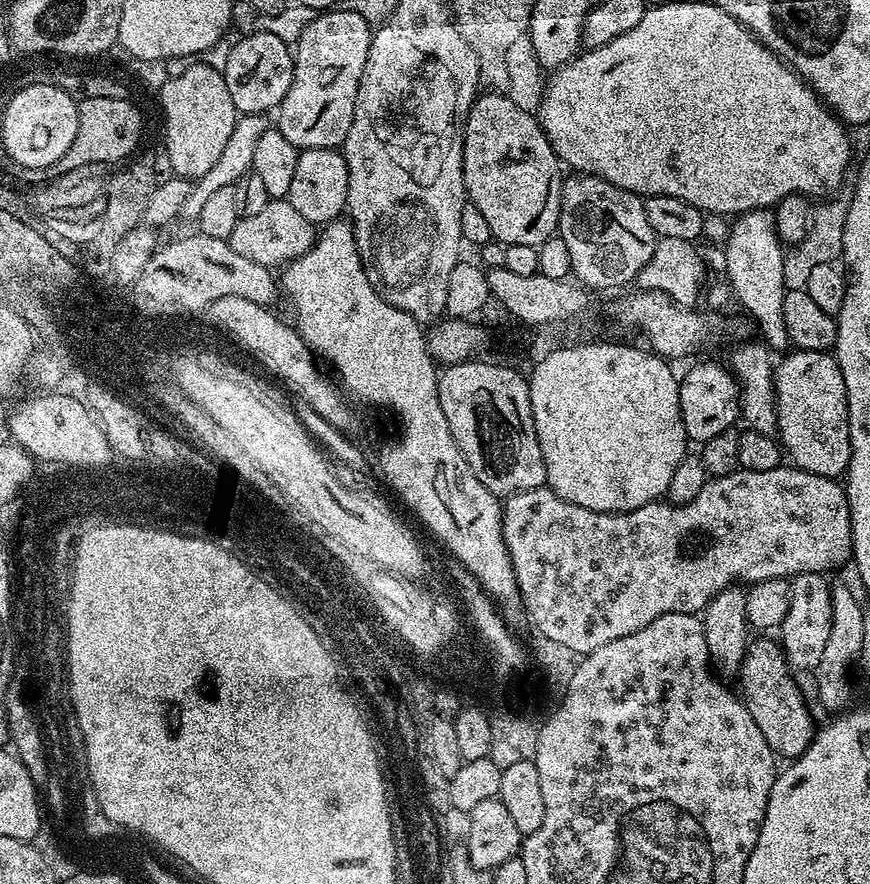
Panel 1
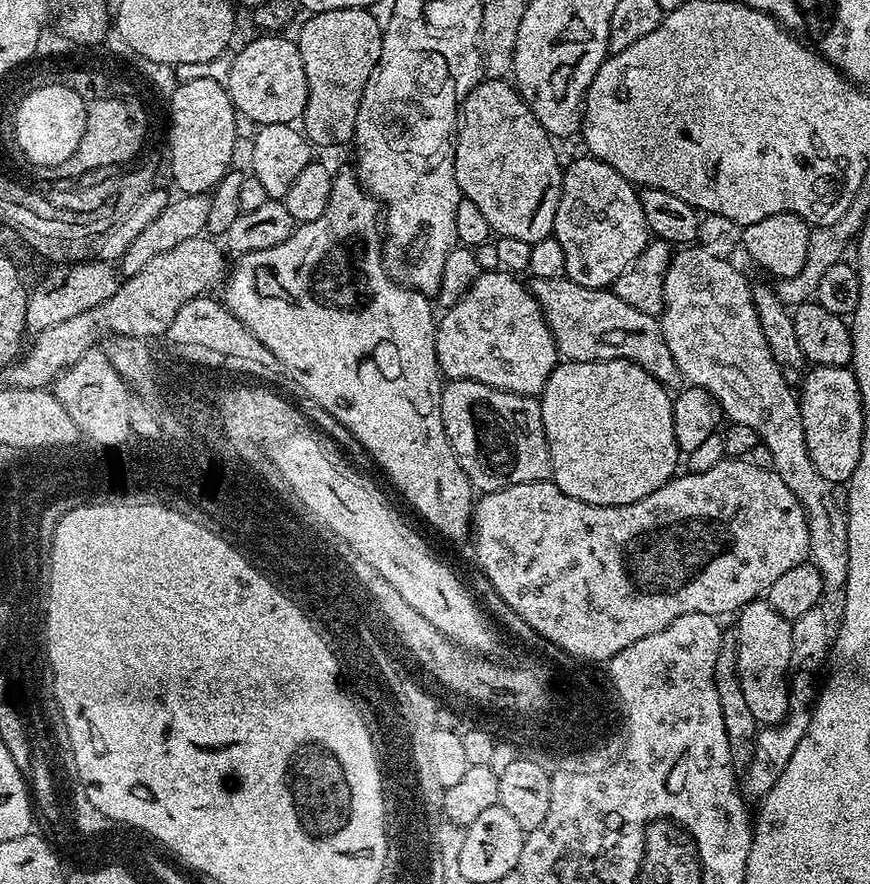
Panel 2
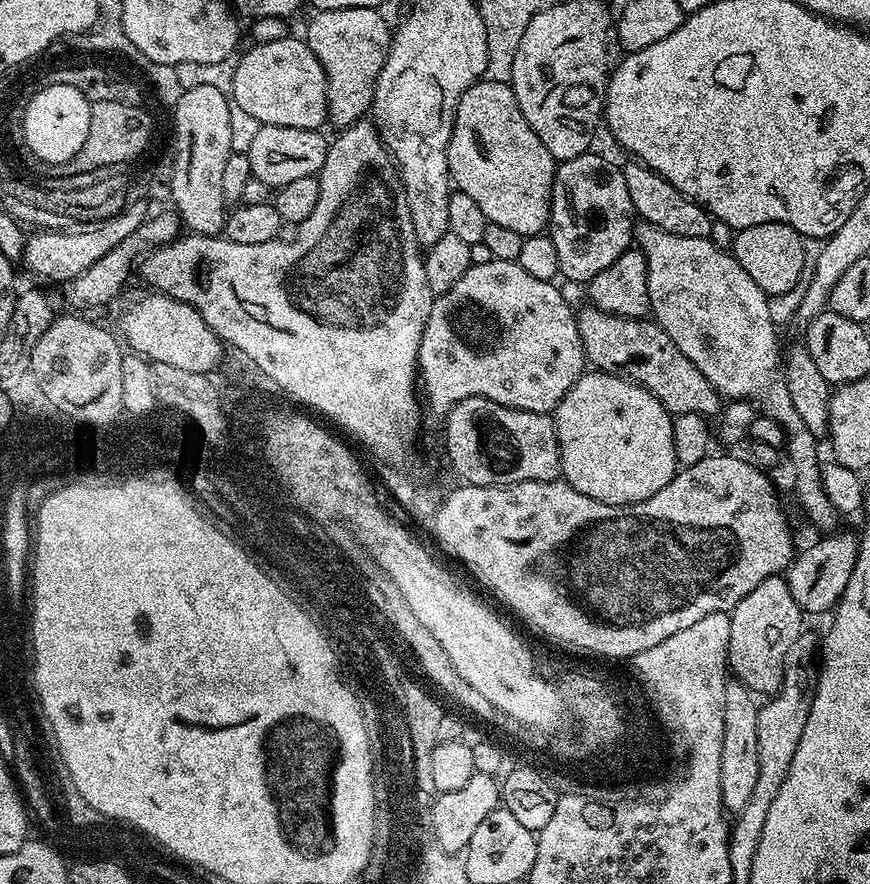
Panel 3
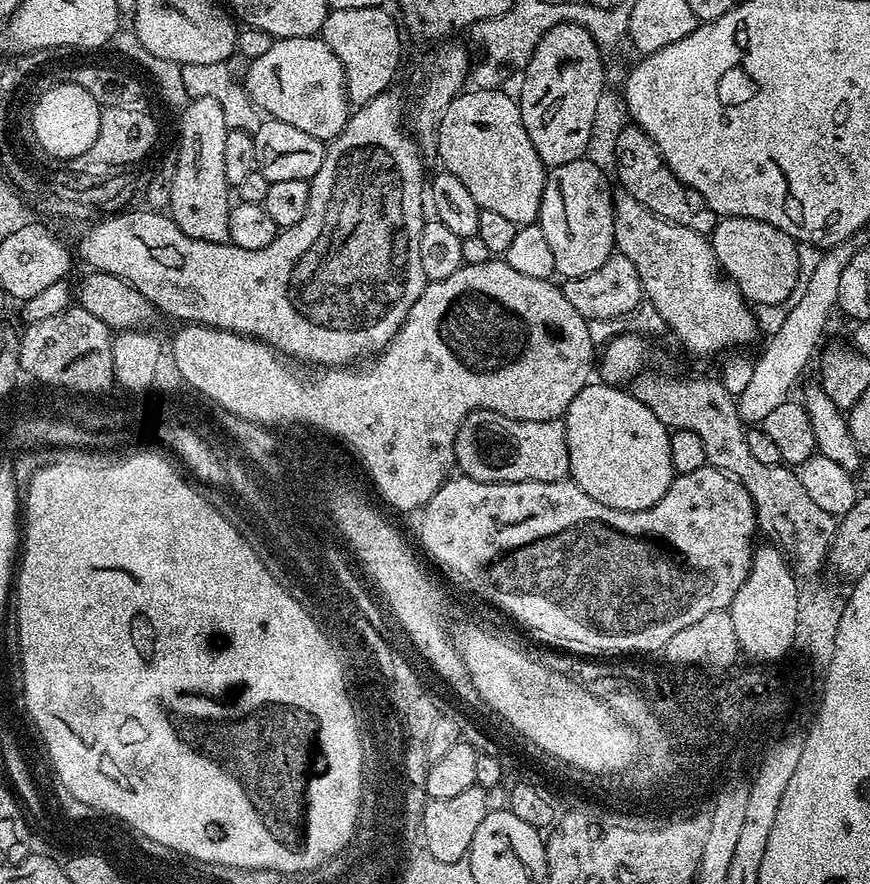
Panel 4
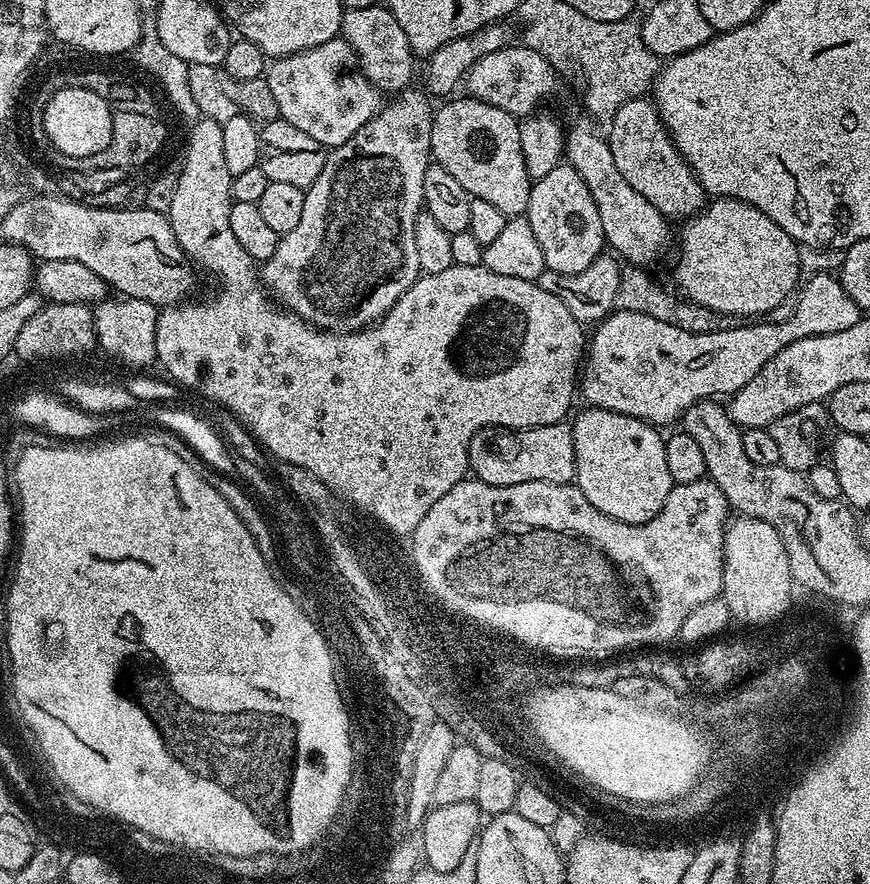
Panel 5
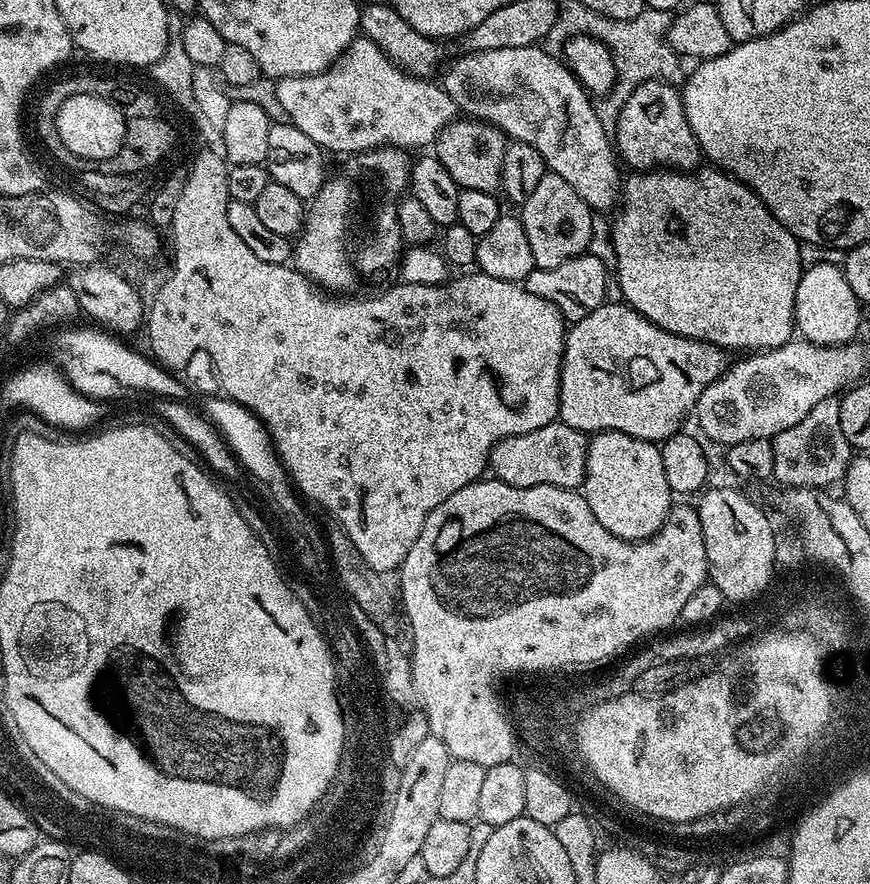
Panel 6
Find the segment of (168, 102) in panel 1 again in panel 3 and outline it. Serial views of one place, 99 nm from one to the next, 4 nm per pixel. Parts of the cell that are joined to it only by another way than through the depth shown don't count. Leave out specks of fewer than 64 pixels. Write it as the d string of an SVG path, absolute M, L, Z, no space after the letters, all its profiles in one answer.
M212 85L185 88L174 103L180 149L179 159L175 163L175 189L170 200L172 204L176 203L174 208L183 227L198 236L218 236L224 231L226 201L222 194L222 174L226 158L233 153L230 146L232 108L225 92Z

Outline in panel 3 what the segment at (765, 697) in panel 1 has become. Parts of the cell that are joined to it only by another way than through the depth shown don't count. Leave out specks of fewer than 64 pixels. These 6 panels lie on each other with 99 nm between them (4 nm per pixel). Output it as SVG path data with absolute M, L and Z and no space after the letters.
M783 575L771 576L754 586L754 590L750 590L750 594L746 594L746 598L742 598L742 602L738 602L730 613L728 667L731 675L753 693L775 693L782 682L786 653L805 631L804 620L805 613L800 611L798 602L794 602Z

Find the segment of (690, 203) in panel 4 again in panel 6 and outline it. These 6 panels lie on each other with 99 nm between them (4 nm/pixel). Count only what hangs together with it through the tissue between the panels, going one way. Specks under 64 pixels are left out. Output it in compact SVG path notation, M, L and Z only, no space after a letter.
M647 80L626 96L616 116L616 132L614 128L614 148L625 165L628 163L632 170L647 173L653 170L687 173L701 167L700 143L690 130L684 97L677 85L664 80Z

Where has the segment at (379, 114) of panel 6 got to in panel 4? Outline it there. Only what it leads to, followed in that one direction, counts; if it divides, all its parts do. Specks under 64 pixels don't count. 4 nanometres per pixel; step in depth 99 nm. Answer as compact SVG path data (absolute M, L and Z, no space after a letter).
M319 35L273 39L270 50L251 60L247 67L248 73L242 77L243 89L265 117L287 122L310 134L310 138L325 142L333 140L346 126L350 101L344 67L338 62L338 54Z

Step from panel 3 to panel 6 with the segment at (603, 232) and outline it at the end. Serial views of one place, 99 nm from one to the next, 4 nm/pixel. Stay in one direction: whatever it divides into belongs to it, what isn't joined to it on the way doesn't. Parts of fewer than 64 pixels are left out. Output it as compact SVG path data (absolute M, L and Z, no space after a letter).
M545 174L534 194L526 198L519 217L530 238L530 250L534 253L537 268L562 266L562 262L589 251L594 213L586 202L582 202L582 198L578 198L574 186L570 186L570 182L562 182L562 178Z

